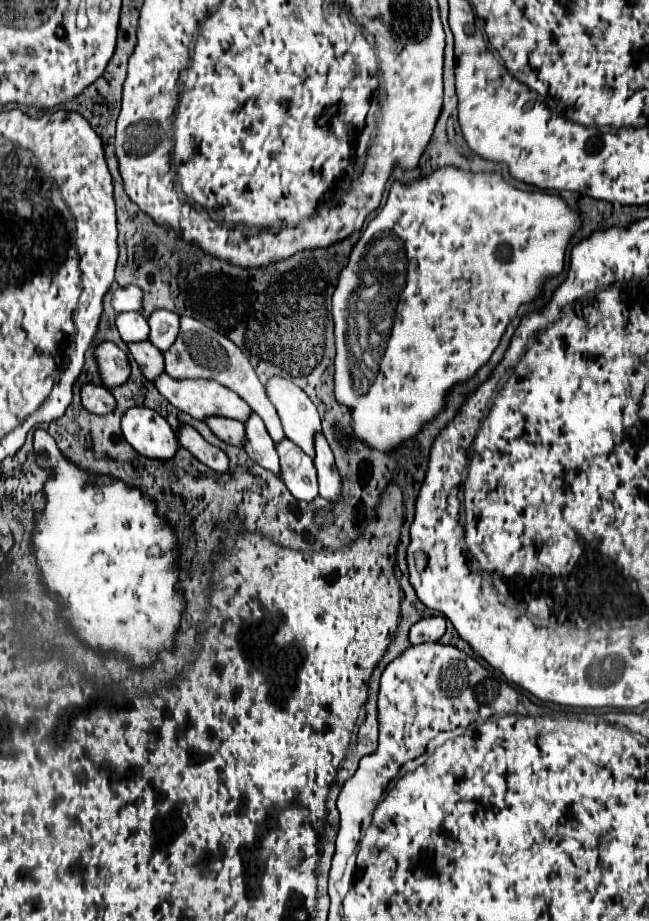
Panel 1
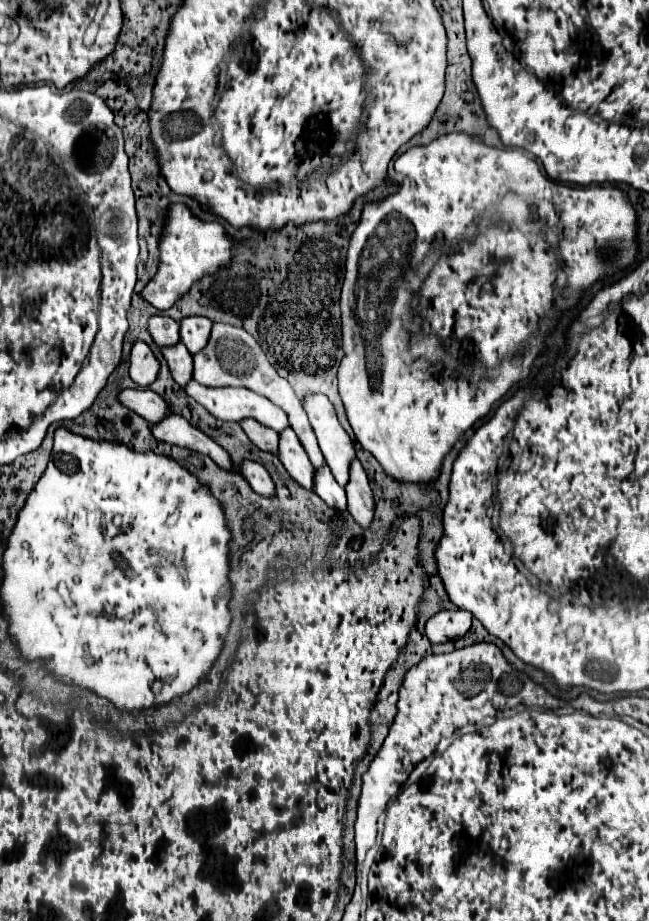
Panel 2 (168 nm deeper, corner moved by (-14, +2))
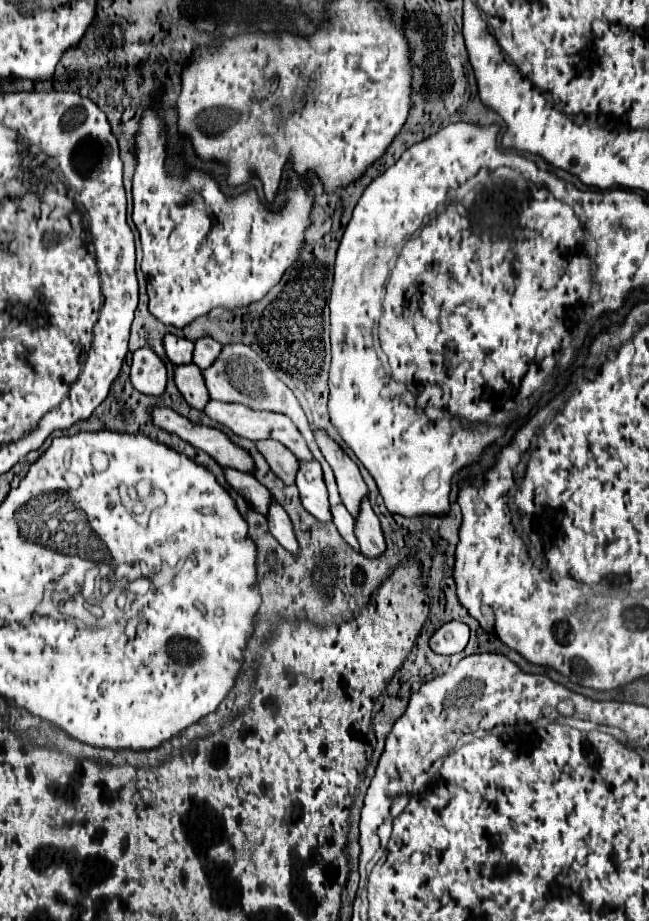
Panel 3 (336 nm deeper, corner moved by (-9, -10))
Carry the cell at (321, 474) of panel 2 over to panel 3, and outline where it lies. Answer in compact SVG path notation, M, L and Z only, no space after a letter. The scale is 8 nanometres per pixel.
M342 504L338 506L330 506L330 514L332 514L332 522L334 526L338 528L338 532L344 536L344 540L354 548L358 550L358 542L356 542L356 536L352 532L354 528L354 518L350 516L350 512L346 512L346 508Z

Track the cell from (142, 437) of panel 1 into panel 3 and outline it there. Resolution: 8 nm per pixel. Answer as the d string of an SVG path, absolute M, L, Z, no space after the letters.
M222 468L222 470L224 470L224 478L228 486L236 490L240 496L244 496L256 512L266 514L270 504L270 492L252 474L240 472L236 468Z

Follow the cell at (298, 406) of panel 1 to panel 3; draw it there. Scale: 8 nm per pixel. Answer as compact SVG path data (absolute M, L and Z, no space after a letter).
M314 428L314 436L316 436L320 452L324 454L326 462L330 464L334 472L342 504L352 516L358 516L358 504L368 494L368 488L360 476L358 466L350 460L350 456L342 450L342 446L334 438L330 438L326 430Z

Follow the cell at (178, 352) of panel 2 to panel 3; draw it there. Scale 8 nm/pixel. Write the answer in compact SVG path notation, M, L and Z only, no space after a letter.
M182 364L176 366L174 370L174 382L176 388L180 390L180 394L184 396L184 400L188 402L188 406L202 410L208 402L208 390L204 386L204 378L202 372L196 364Z

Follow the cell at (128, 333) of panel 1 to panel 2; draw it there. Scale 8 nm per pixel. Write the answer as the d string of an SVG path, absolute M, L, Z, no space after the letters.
M153 316L149 320L149 332L155 340L157 346L175 346L181 342L179 336L179 322L175 322L173 318L167 316Z

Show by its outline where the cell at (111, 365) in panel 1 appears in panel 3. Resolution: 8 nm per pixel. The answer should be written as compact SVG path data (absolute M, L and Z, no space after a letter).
M140 348L134 352L132 368L130 368L130 382L134 388L148 396L160 396L166 388L166 368L162 360L150 350Z

